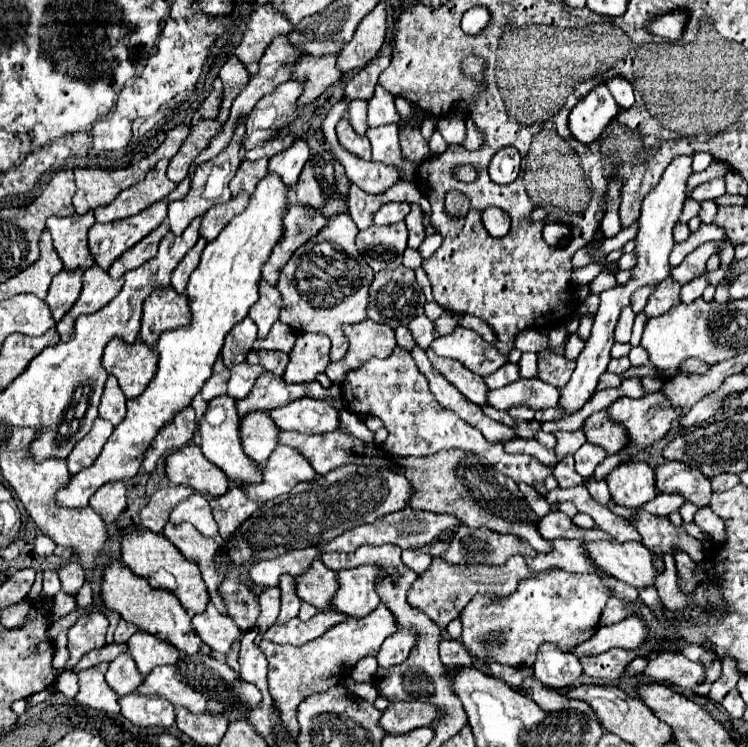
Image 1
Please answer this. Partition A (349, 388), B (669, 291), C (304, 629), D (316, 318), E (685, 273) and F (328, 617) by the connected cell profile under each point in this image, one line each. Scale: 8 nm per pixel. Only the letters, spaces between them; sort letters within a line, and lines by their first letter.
A
B
C F
D
E

